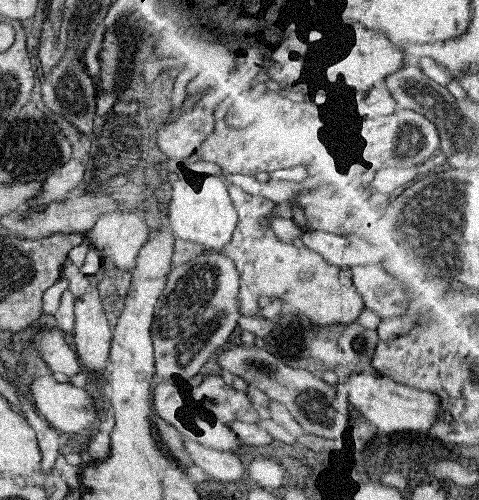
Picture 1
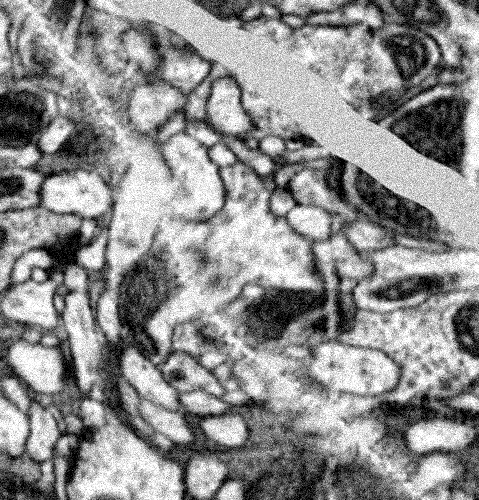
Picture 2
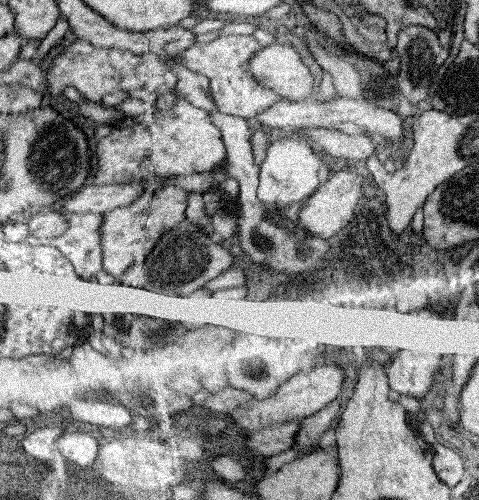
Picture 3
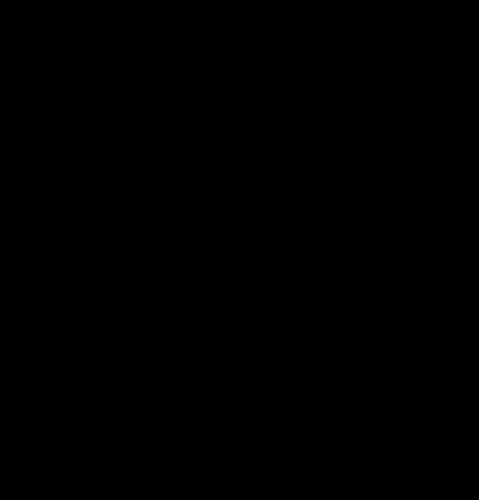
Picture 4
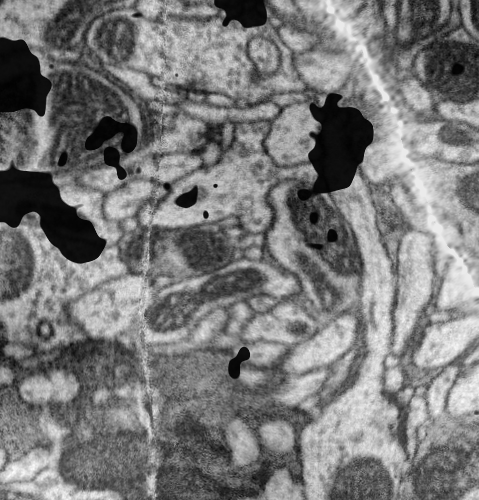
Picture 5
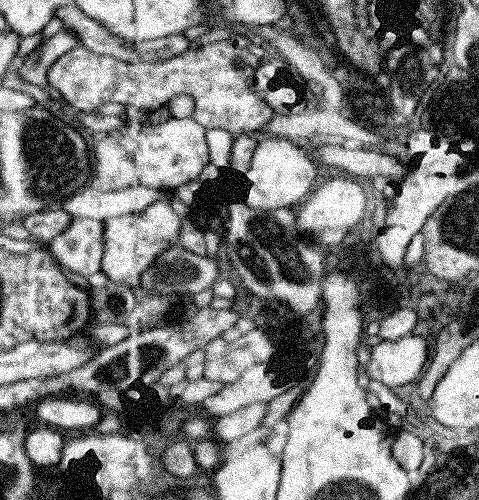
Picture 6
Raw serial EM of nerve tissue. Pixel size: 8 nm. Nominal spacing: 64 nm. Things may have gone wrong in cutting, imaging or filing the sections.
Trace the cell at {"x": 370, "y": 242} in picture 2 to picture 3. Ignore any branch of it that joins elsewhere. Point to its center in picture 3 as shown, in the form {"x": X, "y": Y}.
{"x": 49, "y": 225}

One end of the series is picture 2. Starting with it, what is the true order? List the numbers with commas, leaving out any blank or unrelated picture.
2, 5, 1, 6, 3

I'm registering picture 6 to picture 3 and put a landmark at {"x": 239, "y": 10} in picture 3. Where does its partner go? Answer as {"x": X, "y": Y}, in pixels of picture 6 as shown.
{"x": 230, "y": 25}

